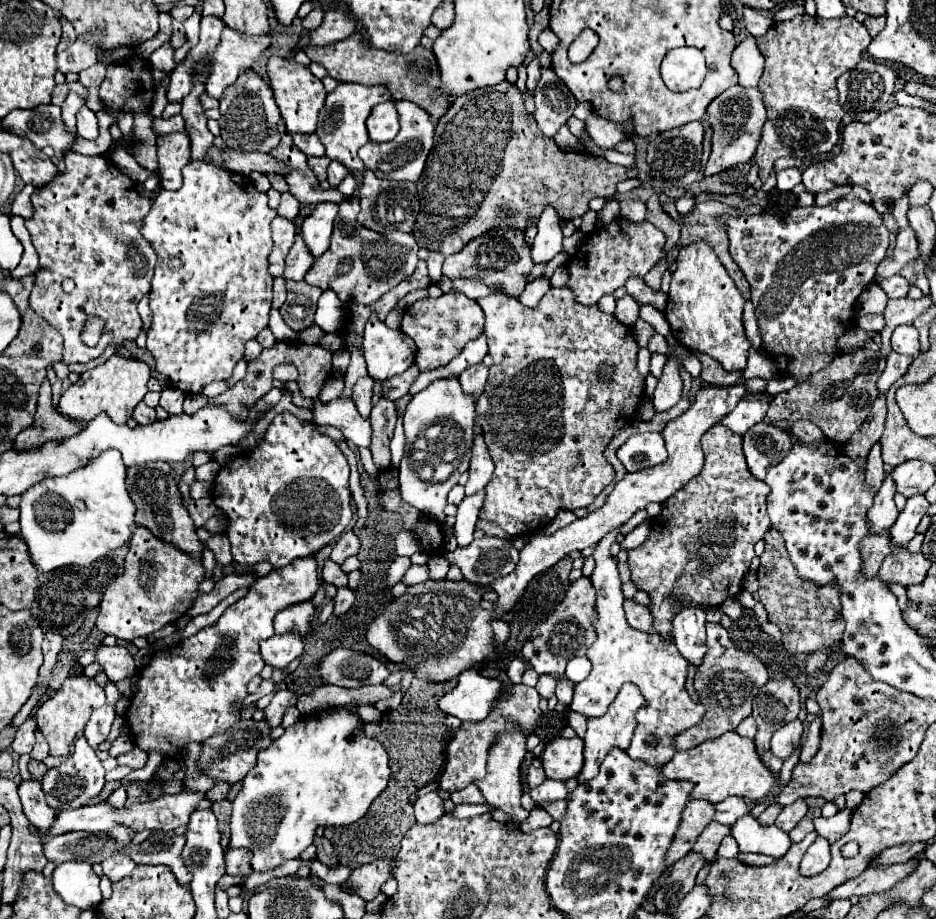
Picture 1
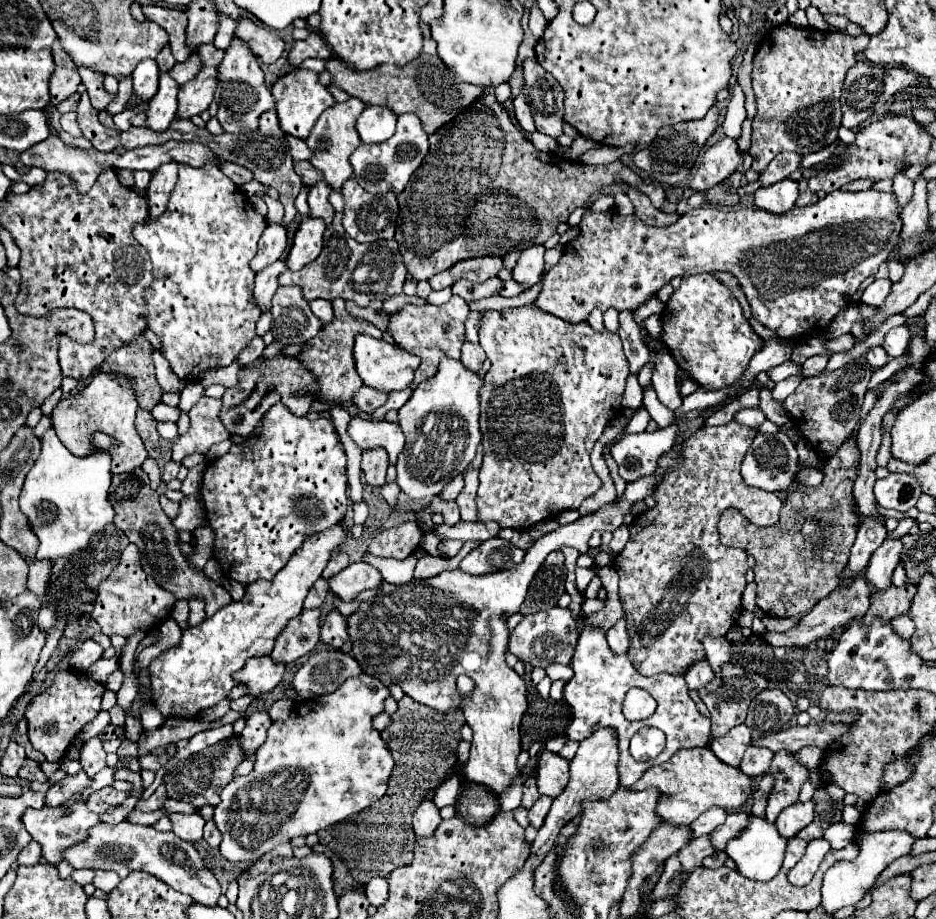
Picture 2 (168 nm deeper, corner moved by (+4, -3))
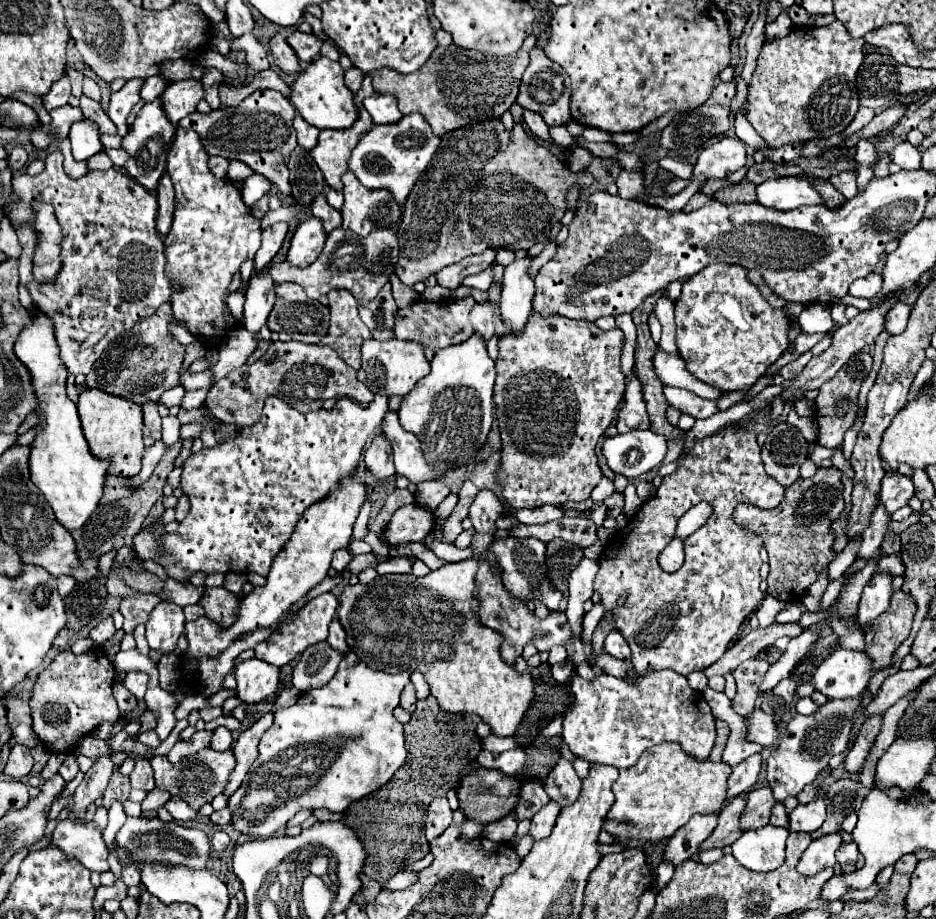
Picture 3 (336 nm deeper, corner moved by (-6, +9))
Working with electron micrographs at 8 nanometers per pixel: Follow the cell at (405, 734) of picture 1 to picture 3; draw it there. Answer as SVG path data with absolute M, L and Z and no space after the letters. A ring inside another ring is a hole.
M434 697L416 703L416 711L404 725L408 757L400 767L400 773L396 773L384 789L354 801L340 819L358 835L368 853L364 863L364 873L368 877L384 883L408 863L414 863L428 853L428 839L424 837L426 807L434 797L444 797L450 787L458 787L462 769L478 757L482 749L476 735L478 723L480 717L474 713L448 713L440 709Z

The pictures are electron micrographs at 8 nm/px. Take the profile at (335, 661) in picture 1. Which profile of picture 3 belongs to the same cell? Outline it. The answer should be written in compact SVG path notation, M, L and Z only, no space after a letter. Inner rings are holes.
M326 641L314 643L302 653L298 665L292 671L294 687L298 691L308 691L308 689L326 685L338 671L338 665L342 659L344 655L332 649Z

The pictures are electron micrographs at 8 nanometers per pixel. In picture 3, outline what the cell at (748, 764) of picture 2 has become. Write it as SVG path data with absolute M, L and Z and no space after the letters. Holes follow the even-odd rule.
M760 753L752 755L752 757L744 759L740 765L736 765L732 769L730 779L728 779L728 791L734 793L734 795L746 793L758 781L760 765L762 765L762 755Z

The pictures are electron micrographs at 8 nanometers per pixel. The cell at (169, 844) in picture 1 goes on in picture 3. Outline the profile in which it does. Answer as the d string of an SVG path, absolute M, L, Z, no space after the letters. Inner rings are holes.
M128 817L124 827L116 833L116 843L122 849L128 849L128 857L130 857L130 865L126 865L122 869L122 875L142 875L142 869L138 871L140 861L152 861L152 863L168 863L170 865L184 865L188 869L196 869L202 871L206 869L206 863L210 859L210 841L206 837L204 831L200 829L190 829L184 827L176 821L172 823L164 823L160 817Z

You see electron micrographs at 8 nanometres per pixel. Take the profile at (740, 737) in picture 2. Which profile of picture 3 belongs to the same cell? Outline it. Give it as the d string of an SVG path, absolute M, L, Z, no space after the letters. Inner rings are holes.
M706 687L702 691L704 699L712 705L712 711L714 711L714 717L716 719L724 719L730 727L730 735L728 735L728 741L726 741L726 747L724 747L724 757L722 761L726 761L728 765L738 765L740 761L744 761L746 757L762 751L762 747L758 743L752 743L748 741L748 719L734 713L730 705L724 705L722 701L722 691L714 691L712 687Z

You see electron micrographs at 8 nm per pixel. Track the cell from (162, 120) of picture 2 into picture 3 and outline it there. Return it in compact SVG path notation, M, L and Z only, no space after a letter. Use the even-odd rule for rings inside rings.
M156 97L156 101L146 103L136 121L130 127L130 133L122 139L122 147L130 153L132 161L126 163L126 173L130 177L134 177L142 187L154 191L162 173L166 171L166 157L168 157L168 149L172 145L172 139L176 135L176 125L172 125L172 121L168 121L168 115L162 107L162 97Z

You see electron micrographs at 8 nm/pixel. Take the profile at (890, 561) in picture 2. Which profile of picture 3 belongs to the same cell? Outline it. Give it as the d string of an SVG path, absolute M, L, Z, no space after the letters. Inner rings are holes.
M876 571L868 581L868 585L864 587L858 615L856 615L862 629L870 627L872 621L880 613L884 613L884 609L888 609L890 597L892 597L892 575L886 571L880 571L880 573Z

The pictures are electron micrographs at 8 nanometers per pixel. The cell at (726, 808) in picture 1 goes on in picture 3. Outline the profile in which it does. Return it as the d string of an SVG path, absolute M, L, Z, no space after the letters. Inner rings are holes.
M706 813L706 815L696 815L692 817L680 831L676 831L666 847L666 859L672 861L674 865L688 861L692 855L696 855L698 845L714 831L718 823L716 813Z

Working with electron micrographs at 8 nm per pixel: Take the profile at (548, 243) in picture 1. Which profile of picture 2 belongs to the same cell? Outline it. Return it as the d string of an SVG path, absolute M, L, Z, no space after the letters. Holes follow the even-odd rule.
M534 245L520 253L512 269L512 279L526 291L540 281L542 273L544 273L544 247Z

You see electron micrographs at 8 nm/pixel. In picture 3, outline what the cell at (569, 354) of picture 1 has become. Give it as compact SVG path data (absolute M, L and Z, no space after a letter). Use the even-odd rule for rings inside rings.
M536 311L528 317L522 331L506 331L500 337L494 403L502 451L496 483L510 507L536 509L542 505L562 505L564 501L578 503L590 499L592 489L602 477L596 443L624 397L626 381L620 369L622 345L624 333L618 327L602 331L588 321L574 321L560 315L542 317Z

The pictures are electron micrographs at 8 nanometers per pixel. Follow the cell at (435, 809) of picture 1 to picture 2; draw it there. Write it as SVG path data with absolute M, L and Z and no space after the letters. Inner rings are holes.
M428 799L422 801L414 813L414 819L412 819L412 827L414 827L416 837L430 837L434 833L434 829L438 829L440 821L442 819L438 813L438 807Z

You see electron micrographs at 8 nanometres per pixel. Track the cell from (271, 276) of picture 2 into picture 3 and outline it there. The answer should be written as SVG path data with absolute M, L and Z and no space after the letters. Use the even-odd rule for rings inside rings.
M268 267L254 271L246 291L244 303L244 327L252 333L258 333L260 327L268 321L268 315L276 301L276 285L268 273Z

